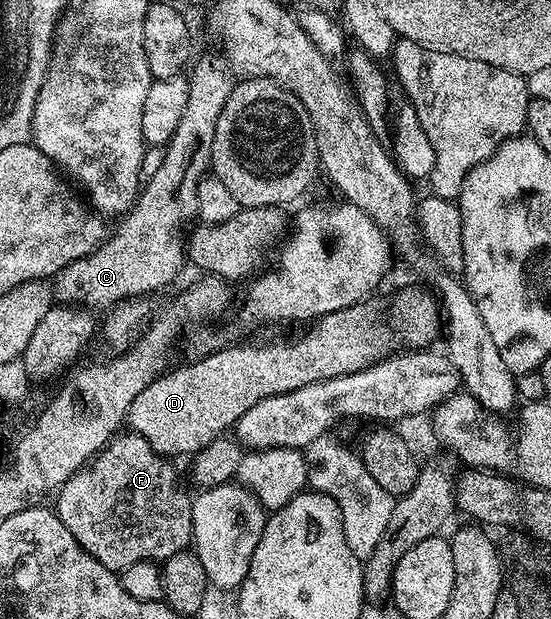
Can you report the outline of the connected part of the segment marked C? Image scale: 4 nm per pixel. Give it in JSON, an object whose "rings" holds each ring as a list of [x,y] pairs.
{"rings":[[[221,54],[218,55],[206,55],[198,64],[193,64],[192,70],[189,72],[188,78],[190,84],[188,85],[188,109],[184,109],[184,117],[180,117],[180,125],[176,125],[176,133],[170,138],[168,146],[165,148],[162,160],[158,163],[158,168],[154,172],[149,172],[148,178],[145,180],[144,186],[139,190],[138,198],[134,200],[134,206],[121,216],[120,222],[122,223],[118,227],[118,232],[111,234],[105,242],[101,244],[91,255],[84,257],[80,261],[72,261],[72,265],[68,265],[64,270],[58,272],[56,276],[56,282],[53,284],[52,290],[56,296],[57,302],[62,305],[81,305],[86,309],[95,309],[94,307],[103,307],[103,309],[109,309],[115,307],[117,303],[122,303],[125,299],[137,299],[139,297],[150,297],[153,291],[158,291],[161,287],[166,287],[174,278],[178,275],[178,270],[181,269],[182,263],[186,259],[186,239],[184,238],[184,231],[182,235],[181,227],[185,225],[186,219],[194,219],[198,214],[198,206],[196,205],[196,191],[200,185],[203,175],[207,174],[208,168],[211,166],[210,154],[213,149],[213,138],[216,134],[217,118],[220,117],[220,111],[224,107],[224,103],[228,101],[229,94],[232,93],[235,80],[230,80],[232,76],[231,68],[228,66],[225,58]]]}

